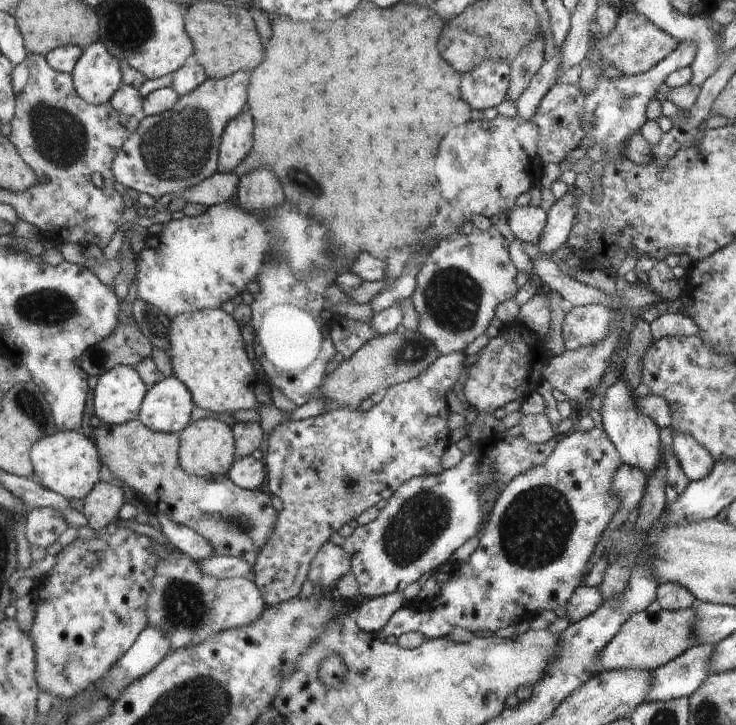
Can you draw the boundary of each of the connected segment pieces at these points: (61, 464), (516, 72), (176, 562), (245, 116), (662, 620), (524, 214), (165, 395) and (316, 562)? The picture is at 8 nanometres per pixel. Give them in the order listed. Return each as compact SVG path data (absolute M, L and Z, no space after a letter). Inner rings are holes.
M59 431L52 436L39 440L32 449L35 463L35 476L49 489L55 490L72 500L87 498L99 484L102 476L102 457L96 444L78 431Z
M542 34L529 42L511 62L511 82L508 98L516 102L528 88L532 77L539 72L544 60L544 37Z
M174 549L169 559L161 559L159 569L156 569L154 589L147 600L147 619L167 635L172 650L186 649L211 640L226 629L252 624L264 614L266 606L254 579L214 578L204 572L196 560Z
M244 111L225 126L219 144L218 173L234 173L234 168L254 148L254 118Z
M695 606L677 611L661 609L652 614L646 609L639 610L600 654L604 670L658 669L674 660L698 643L695 637Z
M527 205L512 209L508 215L512 234L522 242L539 244L547 226L547 212L540 206Z
M171 376L147 389L140 408L140 422L153 431L182 433L192 420L191 392L181 379Z
M327 542L320 547L318 556L311 562L307 580L312 581L313 586L321 583L324 590L331 591L337 580L350 570L349 556L345 550L333 542Z

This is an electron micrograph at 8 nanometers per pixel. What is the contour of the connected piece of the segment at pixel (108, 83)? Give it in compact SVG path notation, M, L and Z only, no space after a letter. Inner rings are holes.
M100 40L85 49L73 72L80 96L93 105L107 103L120 86L120 64Z

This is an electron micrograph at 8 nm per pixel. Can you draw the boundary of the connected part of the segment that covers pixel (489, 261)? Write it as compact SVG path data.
M494 225L485 231L474 227L468 235L461 231L452 233L431 250L416 275L415 289L410 298L419 318L416 329L434 344L440 356L446 355L446 352L462 353L476 336L486 332L490 320L494 318L496 304L514 300L516 292L516 268L508 256L508 240Z

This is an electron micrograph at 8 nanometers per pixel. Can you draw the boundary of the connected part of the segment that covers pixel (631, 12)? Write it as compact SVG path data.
M622 7L613 27L604 34L597 34L593 40L593 48L598 59L608 62L624 75L636 76L646 73L648 69L659 64L679 46L679 40L672 38L667 32L660 30L647 16L634 8Z

